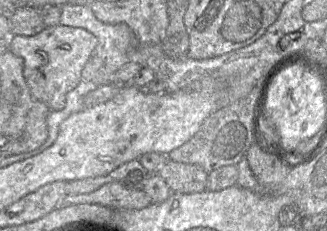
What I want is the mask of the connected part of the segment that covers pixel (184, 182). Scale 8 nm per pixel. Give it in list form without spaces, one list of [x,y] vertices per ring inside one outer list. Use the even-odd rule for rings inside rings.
[[[168,160],[157,172],[173,193],[199,193],[207,190],[208,175],[197,165]]]

